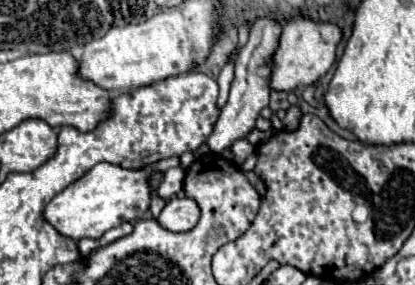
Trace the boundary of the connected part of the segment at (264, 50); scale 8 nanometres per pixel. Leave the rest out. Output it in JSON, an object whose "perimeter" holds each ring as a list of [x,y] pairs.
{"perimeter":[[[256,18],[254,20],[252,30],[250,30],[250,38],[242,46],[242,50],[236,58],[236,64],[234,64],[234,80],[230,86],[228,102],[224,104],[220,118],[214,126],[214,132],[208,138],[210,148],[226,150],[226,148],[230,148],[232,140],[242,140],[254,128],[254,122],[256,122],[260,110],[268,106],[272,56],[276,54],[280,30],[282,30],[282,22],[278,22],[278,20],[272,20],[272,18]]]}

